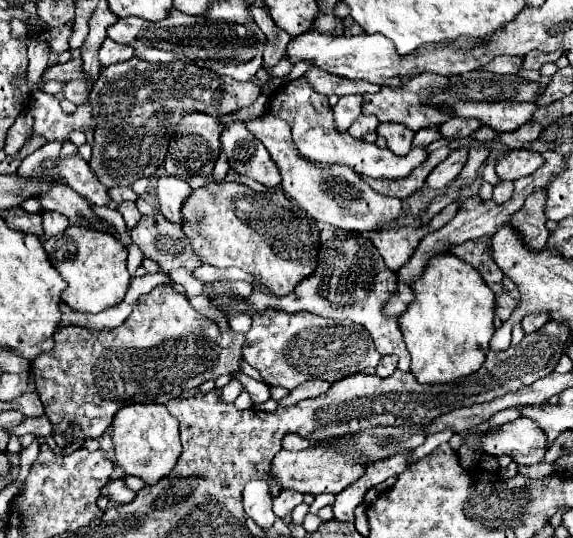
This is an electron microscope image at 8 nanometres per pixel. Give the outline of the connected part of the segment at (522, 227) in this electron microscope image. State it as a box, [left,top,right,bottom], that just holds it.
[509,188,549,250]

